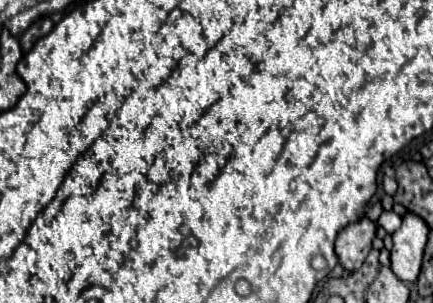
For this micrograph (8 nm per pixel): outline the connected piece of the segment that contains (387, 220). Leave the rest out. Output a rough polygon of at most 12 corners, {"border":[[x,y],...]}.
{"border":[[383,211],[377,223],[387,231],[395,233],[397,223],[397,213]]}

